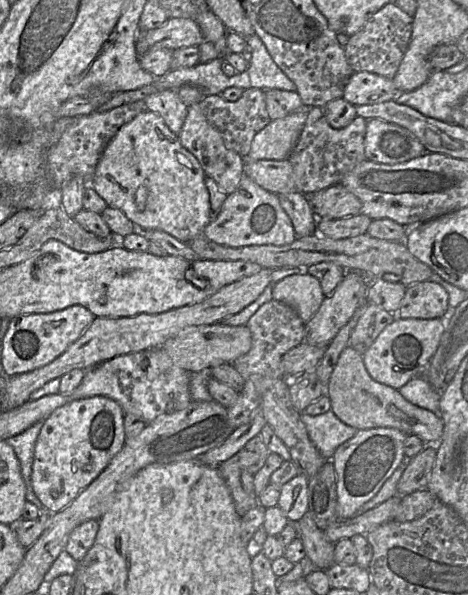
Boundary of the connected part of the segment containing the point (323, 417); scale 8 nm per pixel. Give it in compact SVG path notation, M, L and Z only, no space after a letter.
M332 410L316 416L301 412L301 418L310 440L327 460L331 460L336 449L357 432L354 427L343 423Z

